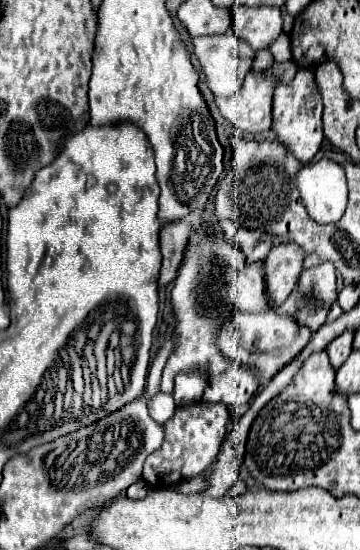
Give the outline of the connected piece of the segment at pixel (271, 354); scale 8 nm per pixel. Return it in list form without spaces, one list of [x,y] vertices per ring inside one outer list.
[[[236,312],[230,322],[224,324],[218,336],[220,352],[234,364],[244,364],[254,368],[260,384],[266,384],[282,366],[286,366],[310,340],[310,330],[306,326],[298,326],[294,318],[280,316],[276,312],[266,314],[242,314]]]

